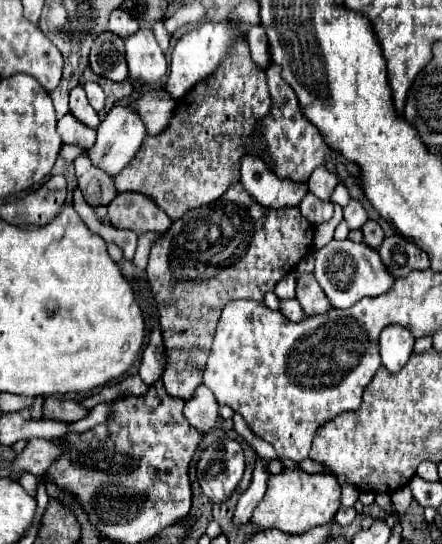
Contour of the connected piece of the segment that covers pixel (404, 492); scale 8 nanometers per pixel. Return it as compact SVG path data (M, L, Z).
M408 485L398 488L391 494L392 503L395 506L395 509L398 512L398 515L401 515L410 505L413 499L412 492Z

